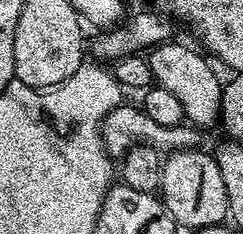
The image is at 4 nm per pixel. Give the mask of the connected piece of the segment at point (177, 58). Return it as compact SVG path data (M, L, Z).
M167 42L149 49L148 59L154 75L154 84L169 90L180 101L186 120L193 127L199 130L210 128L213 124L215 127L222 119L223 77L220 78L214 73L215 65L197 47L194 49L186 44L174 43Z

